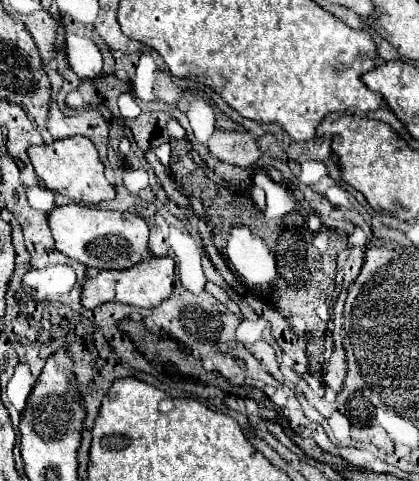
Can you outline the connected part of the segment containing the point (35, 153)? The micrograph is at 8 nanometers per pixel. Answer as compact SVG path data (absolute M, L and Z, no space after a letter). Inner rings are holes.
M76 135L46 145L32 145L28 149L28 157L42 183L52 191L70 197L74 203L98 205L102 201L112 201L116 197L114 185L108 183L108 179L104 177L104 165L98 157L98 151L86 137Z

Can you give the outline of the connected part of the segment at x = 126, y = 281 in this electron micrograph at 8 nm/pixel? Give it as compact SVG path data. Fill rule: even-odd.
M150 257L142 263L122 269L122 271L100 271L94 277L88 277L82 287L82 305L86 309L94 309L106 301L118 301L134 307L158 307L160 301L168 299L174 289L174 261L170 257Z

